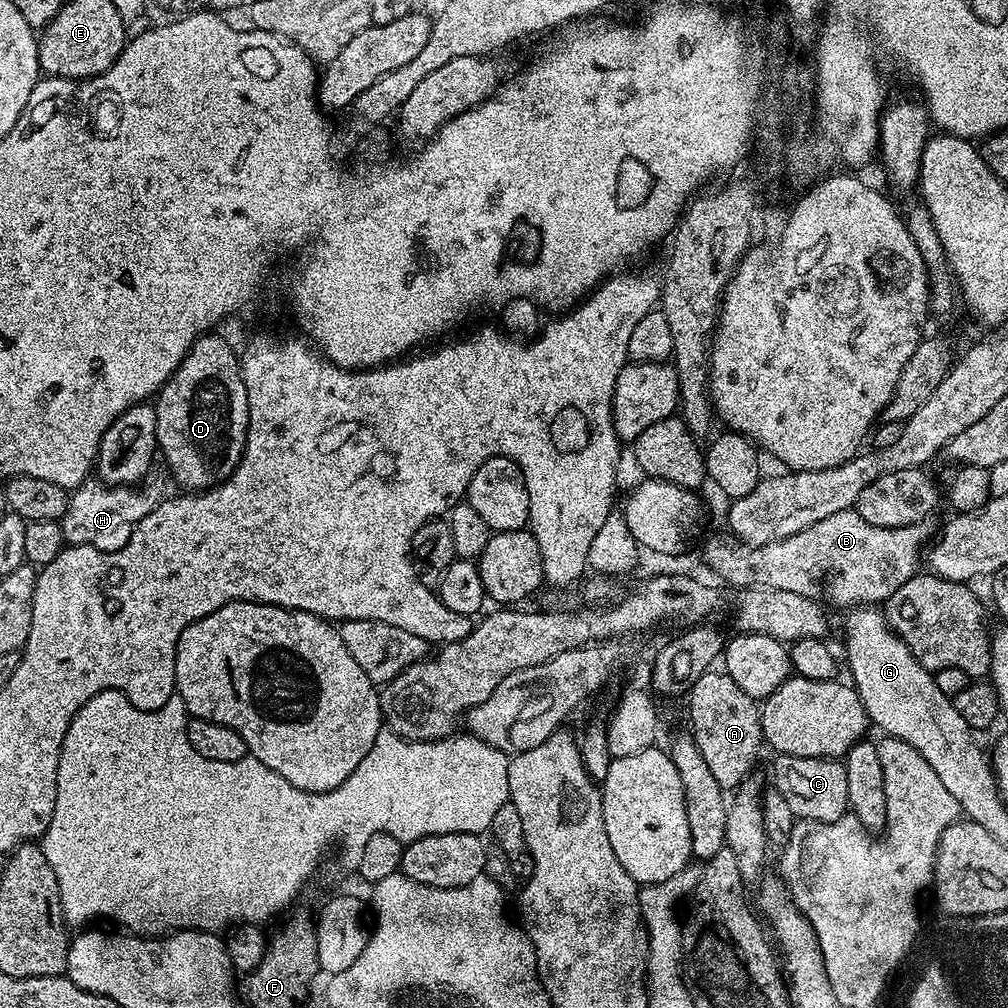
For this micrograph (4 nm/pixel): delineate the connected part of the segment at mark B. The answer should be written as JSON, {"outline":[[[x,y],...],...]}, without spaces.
{"outline":[[[849,510],[830,514],[793,536],[755,546],[742,546],[731,534],[712,536],[704,544],[704,560],[728,584],[760,585],[812,596],[816,583],[828,579],[824,588],[834,603],[880,606],[902,582],[917,575],[916,567],[922,564],[927,540],[928,528],[924,522],[883,528],[866,522],[859,512]]]}

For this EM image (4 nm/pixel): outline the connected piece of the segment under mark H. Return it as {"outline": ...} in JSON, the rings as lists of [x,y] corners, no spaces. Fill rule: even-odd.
{"outline":[[[96,478],[85,480],[69,495],[66,514],[58,521],[65,545],[77,548],[85,544],[100,552],[113,552],[126,546],[136,524],[160,505],[162,493],[159,486],[148,483],[139,486],[109,486]]]}

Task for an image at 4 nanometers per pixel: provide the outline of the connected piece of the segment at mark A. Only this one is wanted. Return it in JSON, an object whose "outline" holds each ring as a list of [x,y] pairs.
{"outline":[[[709,670],[696,677],[687,689],[687,696],[689,724],[687,727],[690,729],[690,735],[702,753],[706,766],[714,773],[718,786],[725,790],[734,790],[744,777],[753,771],[752,763],[760,752],[760,744],[762,748],[761,705],[752,700],[750,694],[746,694],[746,690],[742,690],[742,686],[738,686],[738,682],[734,682],[734,678],[730,678],[723,670]]]}

